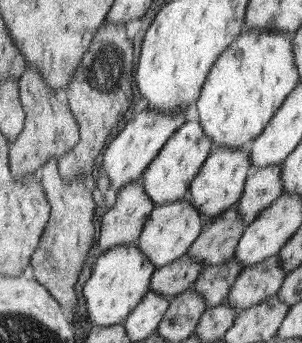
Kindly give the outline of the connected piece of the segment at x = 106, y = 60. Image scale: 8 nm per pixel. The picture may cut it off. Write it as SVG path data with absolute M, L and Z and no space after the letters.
M106 19L101 29L95 34L90 50L83 56L84 65L75 70L73 81L71 81L69 89L65 92L66 101L80 125L81 139L79 145L73 151L63 154L58 163L55 160L47 162L39 174L42 184L48 193L51 216L41 243L30 261L30 265L33 267L33 277L47 286L51 295L65 309L69 317L77 311L75 305L79 303L79 299L77 299L75 285L79 281L85 261L89 257L89 251L93 247L95 235L97 235L97 229L95 229L95 201L93 201L93 195L91 195L91 191L87 187L87 181L78 177L90 176L93 173L93 163L103 153L103 147L107 145L109 135L113 135L111 131L121 123L123 115L133 105L133 82L135 82L135 76L133 77L133 69L135 69L135 61L133 59L135 57L133 55L135 55L135 47L133 47L133 41L127 35L125 24L114 24Z

